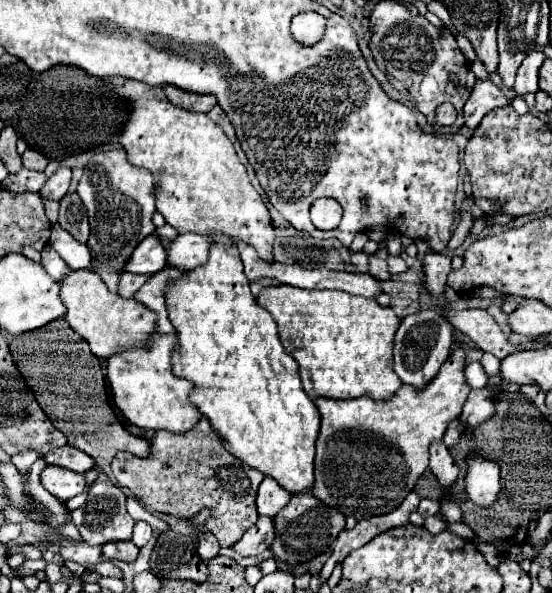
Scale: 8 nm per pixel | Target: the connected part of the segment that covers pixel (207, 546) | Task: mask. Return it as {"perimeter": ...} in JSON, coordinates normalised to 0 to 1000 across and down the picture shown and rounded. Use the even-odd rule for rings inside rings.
{"perimeter":[[[370,899],[370,902],[362,906],[362,912],[359,912],[359,922],[355,922],[362,943],[370,943],[370,946],[388,943],[388,939],[395,936],[395,926],[399,926],[399,919],[391,916],[391,909],[388,909],[384,899]]]}

